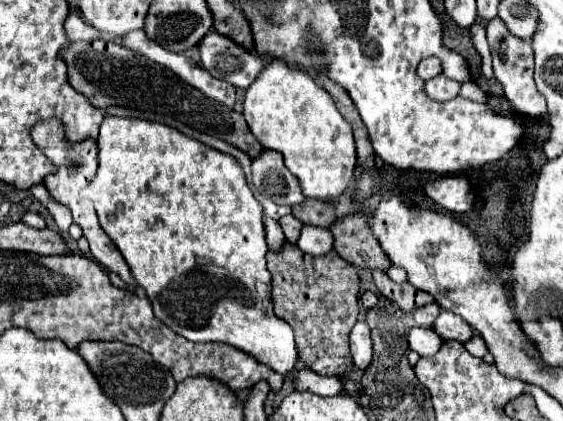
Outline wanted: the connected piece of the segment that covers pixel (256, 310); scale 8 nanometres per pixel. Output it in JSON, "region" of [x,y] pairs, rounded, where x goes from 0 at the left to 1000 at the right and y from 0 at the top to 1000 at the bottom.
{"region":[[[188,276],[178,299],[174,375],[178,375],[174,409],[156,442],[156,461],[167,475],[181,546],[199,565],[199,575],[227,622],[234,656],[259,689],[277,755],[284,755],[302,784],[309,784],[313,793],[327,798],[337,812],[398,812],[437,841],[448,841],[448,850],[455,850],[462,865],[472,865],[476,874],[497,888],[519,884],[529,855],[529,831],[519,798],[519,779],[512,774],[512,765],[494,755],[483,736],[483,708],[480,708],[483,675],[480,675],[480,646],[472,637],[476,580],[469,561],[465,485],[451,470],[448,451],[440,447],[433,409],[426,404],[426,394],[419,394],[419,380],[405,375],[405,366],[391,366],[387,356],[373,356],[373,347],[362,347],[359,337],[348,337],[320,318],[316,309],[306,309],[302,299],[284,299],[277,290],[256,290],[256,285],[234,285],[234,280],[210,280],[210,276]]]}

